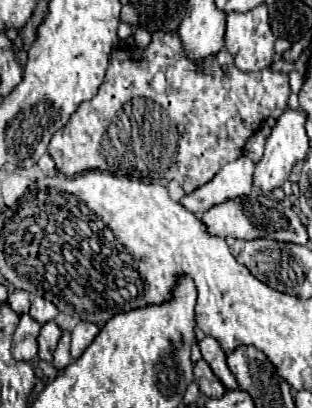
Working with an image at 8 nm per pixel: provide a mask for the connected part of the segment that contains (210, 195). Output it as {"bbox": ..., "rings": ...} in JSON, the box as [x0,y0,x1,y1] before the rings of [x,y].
{"bbox":[180,156,254,214],"rings":[[[240,156],[234,162],[228,162],[208,184],[184,196],[180,202],[194,214],[202,214],[216,204],[222,204],[232,198],[252,194],[254,166],[248,156]]]}

